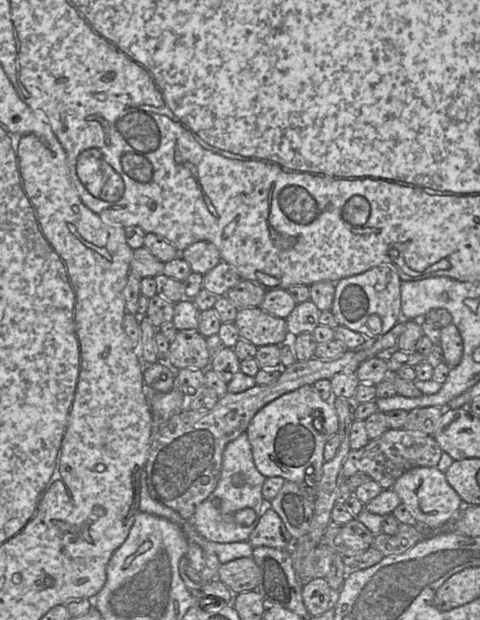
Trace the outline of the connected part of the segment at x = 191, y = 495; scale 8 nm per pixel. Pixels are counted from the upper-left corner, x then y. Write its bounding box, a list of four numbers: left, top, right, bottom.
[146,344,367,520]

